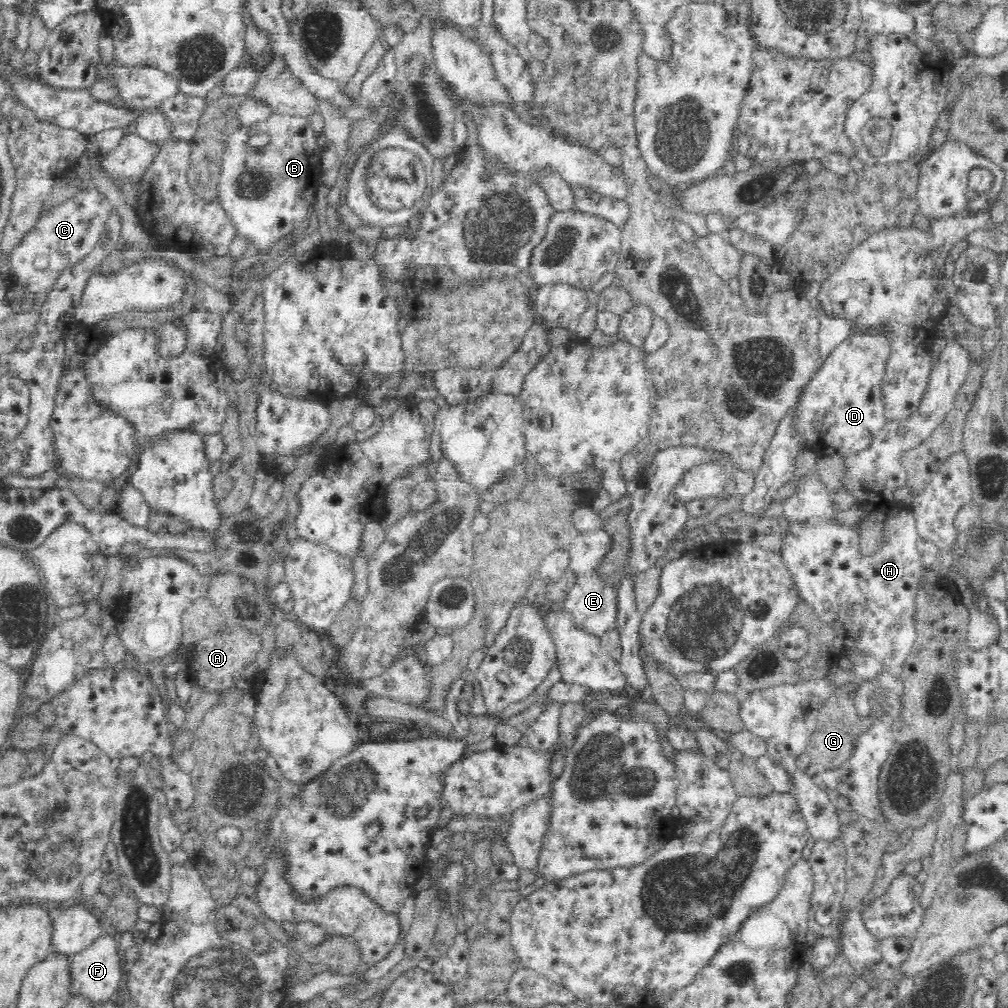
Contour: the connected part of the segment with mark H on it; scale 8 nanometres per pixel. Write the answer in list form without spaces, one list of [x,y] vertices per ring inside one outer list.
[[[819,473],[806,474],[793,484],[798,486],[798,493],[790,496],[788,513],[783,520],[786,535],[780,551],[798,586],[798,593],[802,596],[803,610],[814,608],[826,624],[832,624],[836,628],[838,638],[835,639],[835,643],[837,647],[841,647],[841,651],[844,648],[864,649],[882,661],[888,672],[898,671],[905,664],[917,636],[914,628],[916,625],[912,620],[914,596],[918,580],[925,575],[920,553],[916,548],[916,541],[919,538],[912,513],[909,510],[898,510],[887,524],[886,542],[880,550],[865,556],[859,551],[859,532],[837,522],[836,510],[832,507],[832,494],[826,492],[826,485],[820,480]]]

